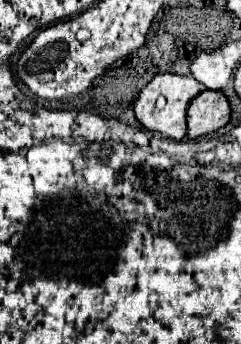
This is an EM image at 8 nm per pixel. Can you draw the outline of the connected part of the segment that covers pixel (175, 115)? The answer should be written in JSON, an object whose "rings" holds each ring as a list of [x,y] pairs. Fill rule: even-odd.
{"rings":[[[162,73],[156,75],[138,95],[138,101],[134,103],[134,113],[136,119],[150,131],[162,133],[170,139],[184,139],[186,137],[186,109],[190,105],[190,101],[200,95],[206,87],[202,83],[198,83],[194,77],[182,77],[182,75],[174,75],[174,73]]]}

